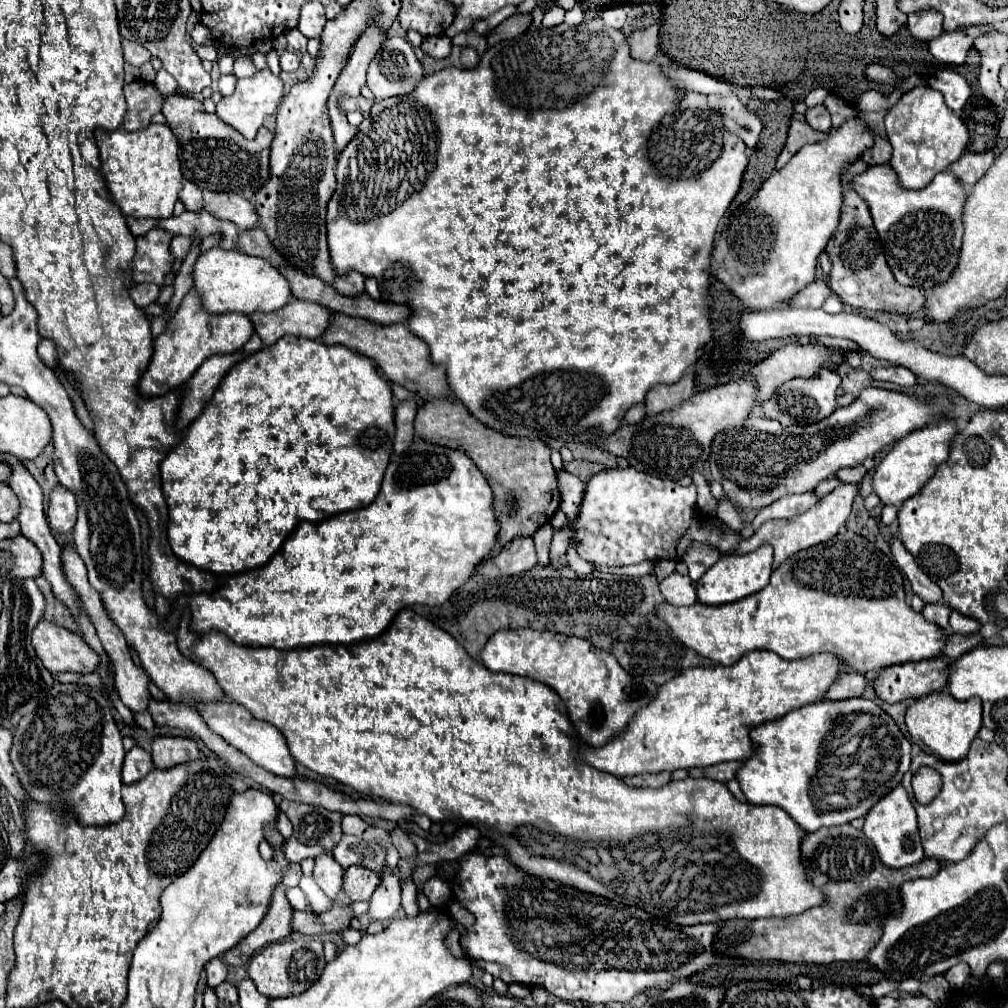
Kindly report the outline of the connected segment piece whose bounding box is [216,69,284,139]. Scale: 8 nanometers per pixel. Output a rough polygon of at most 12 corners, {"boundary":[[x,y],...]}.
{"boundary":[[270,69],[236,81],[216,115],[254,139],[284,97]]}

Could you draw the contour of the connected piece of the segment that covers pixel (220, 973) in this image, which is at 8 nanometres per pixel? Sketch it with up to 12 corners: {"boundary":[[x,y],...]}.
{"boundary":[[222,959],[206,963],[208,987],[216,989],[226,979]]}

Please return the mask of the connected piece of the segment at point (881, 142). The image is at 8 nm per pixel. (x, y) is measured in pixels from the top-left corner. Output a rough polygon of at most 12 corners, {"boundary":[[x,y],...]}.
{"boundary":[[874,135],[874,147],[862,159],[866,165],[882,165],[892,157],[888,139]]}

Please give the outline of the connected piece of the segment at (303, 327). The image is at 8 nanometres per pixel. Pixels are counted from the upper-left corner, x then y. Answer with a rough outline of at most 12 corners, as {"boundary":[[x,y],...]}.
{"boundary":[[294,299],[274,313],[252,313],[264,347],[284,335],[318,339],[332,311]]}

